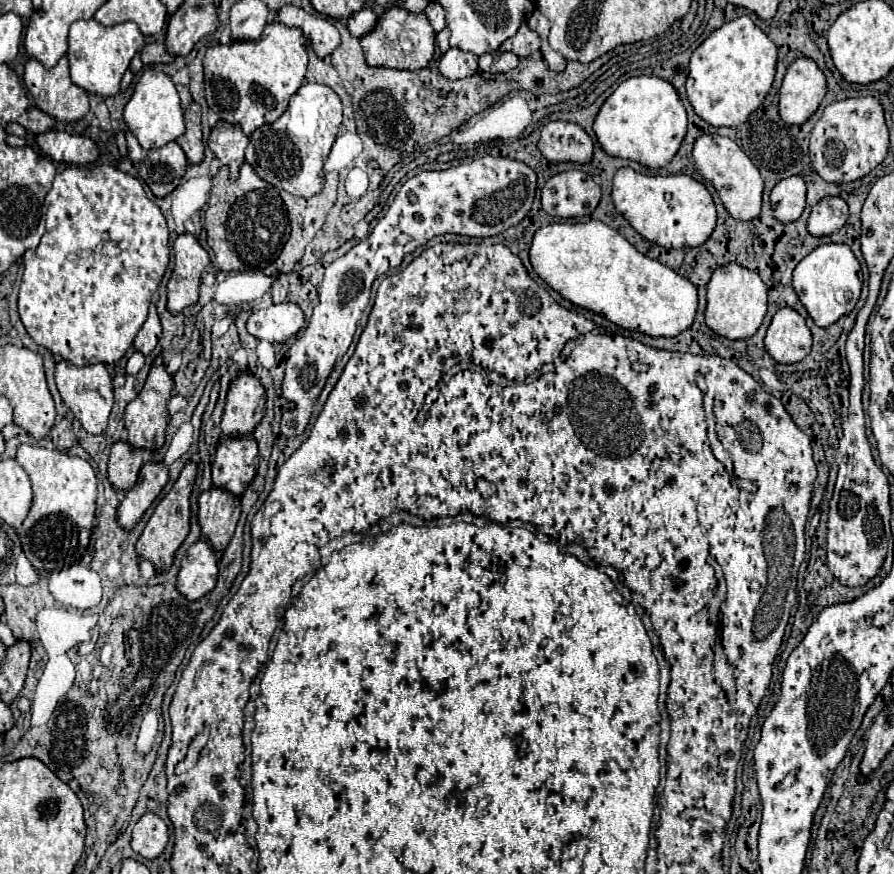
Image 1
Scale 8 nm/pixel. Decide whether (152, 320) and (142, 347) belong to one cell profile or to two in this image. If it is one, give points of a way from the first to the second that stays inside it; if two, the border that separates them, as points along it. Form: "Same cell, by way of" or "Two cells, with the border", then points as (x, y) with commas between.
Same cell, by way of (151, 336)

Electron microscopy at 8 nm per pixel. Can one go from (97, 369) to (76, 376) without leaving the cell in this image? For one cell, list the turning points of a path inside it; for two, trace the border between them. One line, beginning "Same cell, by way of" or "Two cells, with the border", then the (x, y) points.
Same cell, by way of (81, 379)

